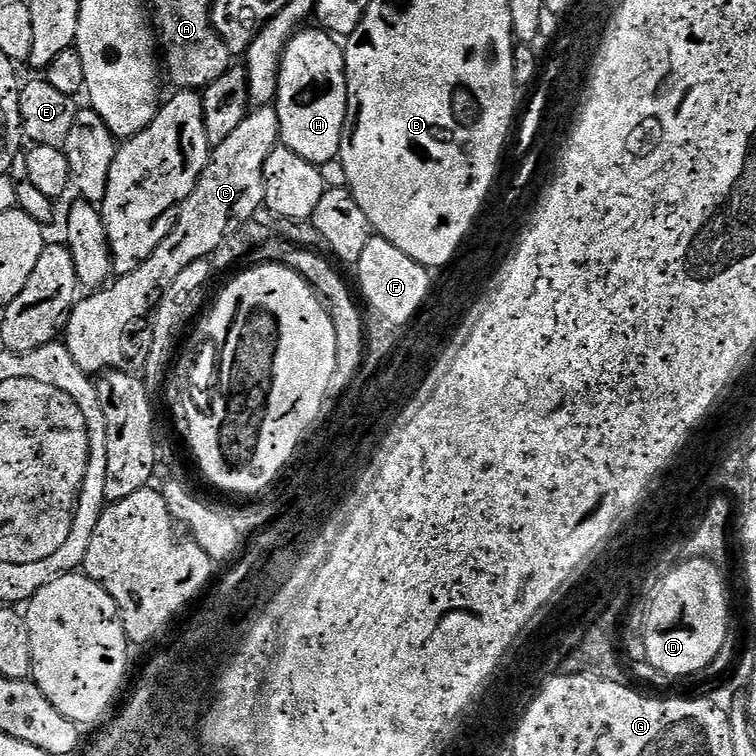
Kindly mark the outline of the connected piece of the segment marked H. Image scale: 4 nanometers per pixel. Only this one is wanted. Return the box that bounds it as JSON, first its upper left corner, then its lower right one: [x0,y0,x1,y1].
[274,26,348,166]

